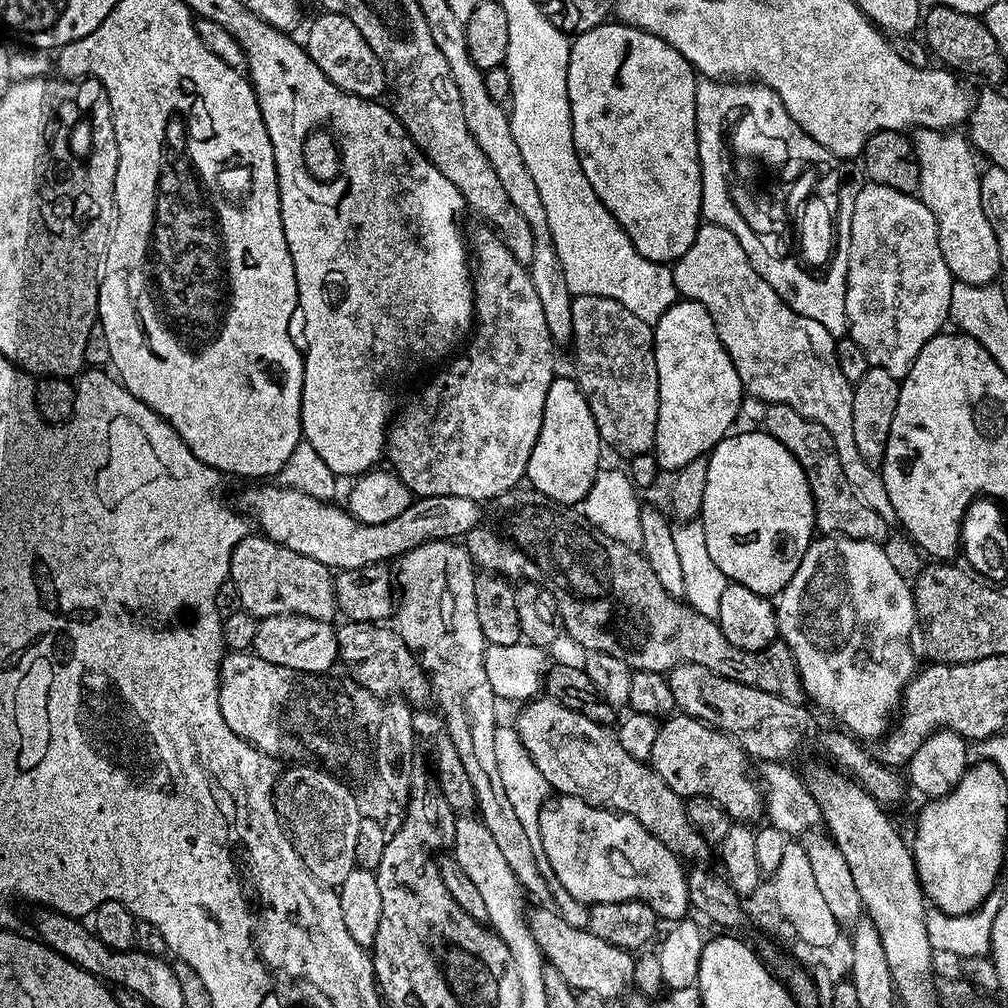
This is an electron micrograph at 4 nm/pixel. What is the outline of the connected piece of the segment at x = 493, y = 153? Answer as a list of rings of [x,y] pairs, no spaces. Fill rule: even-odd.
[[[443,15],[431,17],[432,37],[438,50],[442,50],[442,54],[448,59],[448,65],[452,68],[452,77],[458,86],[458,94],[462,98],[464,117],[472,137],[476,139],[478,146],[486,154],[490,166],[498,174],[498,182],[502,182],[502,187],[506,189],[508,200],[514,202],[514,206],[518,206],[518,214],[522,214],[522,218],[530,222],[530,230],[536,239],[536,253],[530,268],[535,273],[534,279],[540,287],[542,310],[546,314],[546,322],[552,339],[557,345],[569,343],[572,340],[571,304],[573,297],[567,288],[561,286],[562,277],[558,271],[556,254],[555,251],[549,250],[552,248],[552,236],[550,223],[546,222],[546,206],[542,206],[538,187],[534,186],[534,180],[530,178],[530,170],[526,170],[526,162],[522,162],[522,153],[519,152],[518,145],[514,142],[514,134],[510,130],[509,113],[505,109],[503,112],[496,105],[495,98],[488,93],[488,88],[484,85],[485,73],[477,68],[468,56],[467,42],[461,35],[461,25],[453,20],[451,15]]]

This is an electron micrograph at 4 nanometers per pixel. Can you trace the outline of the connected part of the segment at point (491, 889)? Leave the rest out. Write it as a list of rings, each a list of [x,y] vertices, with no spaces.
[[[480,818],[474,820],[460,820],[456,824],[456,860],[460,863],[463,879],[474,882],[475,888],[486,902],[487,923],[493,932],[506,942],[506,946],[513,956],[514,950],[540,950],[538,942],[534,942],[534,934],[530,934],[525,913],[520,912],[519,896],[521,885],[516,880],[515,873],[506,864],[494,834],[484,825]]]

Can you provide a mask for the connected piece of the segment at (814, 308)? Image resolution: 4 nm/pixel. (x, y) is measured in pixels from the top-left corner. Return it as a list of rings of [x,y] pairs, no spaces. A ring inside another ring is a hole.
[[[725,82],[721,88],[696,88],[696,124],[697,124],[697,142],[700,151],[700,169],[702,170],[702,202],[701,213],[703,219],[709,224],[717,224],[726,230],[730,230],[730,234],[734,234],[734,238],[738,238],[738,242],[742,242],[742,250],[746,250],[746,254],[750,258],[750,262],[754,266],[754,270],[758,270],[760,277],[770,285],[776,293],[781,296],[785,304],[789,304],[794,311],[806,318],[814,318],[814,322],[818,322],[818,326],[826,326],[826,330],[834,338],[843,337],[848,331],[848,315],[846,314],[846,286],[848,285],[848,251],[850,250],[850,218],[854,214],[854,198],[858,198],[862,187],[862,172],[859,167],[856,168],[851,159],[841,158],[834,155],[830,150],[826,150],[826,146],[822,146],[818,142],[814,142],[814,138],[810,138],[810,134],[806,134],[802,130],[802,126],[798,126],[798,122],[794,122],[794,118],[790,118],[790,114],[786,110],[786,106],[778,98],[778,94],[767,86],[757,87],[752,82]],[[746,120],[754,120],[756,128],[762,130],[758,134],[756,140],[752,140],[752,144],[760,150],[760,164],[756,166],[756,174],[758,174],[758,182],[770,182],[770,180],[786,180],[790,168],[796,168],[804,178],[810,176],[810,168],[812,168],[812,158],[816,158],[816,164],[824,164],[824,168],[832,170],[838,178],[840,184],[846,184],[846,188],[842,190],[842,206],[840,206],[840,250],[836,256],[834,264],[820,264],[820,262],[812,262],[808,260],[806,252],[802,246],[794,248],[790,254],[778,254],[778,262],[772,262],[770,256],[766,254],[764,248],[760,248],[760,242],[756,240],[756,236],[746,228],[746,224],[740,220],[740,216],[736,216],[734,208],[732,208],[732,200],[726,196],[724,192],[724,150],[728,150],[728,132],[732,128],[738,128],[746,122]]]

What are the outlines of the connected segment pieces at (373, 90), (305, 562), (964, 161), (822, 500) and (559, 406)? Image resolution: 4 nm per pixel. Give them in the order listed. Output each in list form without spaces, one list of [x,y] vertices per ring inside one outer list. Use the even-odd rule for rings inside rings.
[[[325,11],[320,15],[324,16],[318,17],[308,28],[308,57],[318,65],[322,74],[326,74],[326,78],[330,78],[330,82],[337,84],[343,92],[365,98],[379,97],[379,92],[383,93],[386,88],[384,67],[374,50],[370,50],[366,38],[362,38],[358,26],[354,26],[350,18],[337,12]]]
[[[263,534],[255,535],[245,535],[244,539],[236,543],[235,548],[232,549],[230,570],[252,572],[256,576],[256,580],[252,582],[262,580],[264,586],[272,586],[272,588],[278,586],[282,588],[284,582],[284,588],[288,586],[284,594],[284,608],[289,614],[309,616],[312,620],[331,621],[333,619],[331,616],[337,615],[338,612],[333,569],[314,558],[306,558],[306,554],[298,554],[288,549],[284,544],[276,544]],[[290,588],[294,588],[292,594]]]
[[[917,127],[911,133],[912,145],[916,147],[916,157],[920,167],[919,199],[934,214],[934,222],[938,226],[938,242],[942,250],[942,258],[946,258],[946,266],[953,277],[962,284],[988,284],[1001,275],[999,264],[998,239],[983,213],[982,195],[979,193],[981,173],[976,170],[976,160],[969,141],[959,136],[956,130]]]
[[[769,404],[763,410],[763,431],[772,435],[789,451],[806,476],[806,482],[812,491],[815,531],[826,536],[845,536],[883,545],[888,536],[890,521],[882,518],[882,514],[870,510],[870,506],[866,506],[866,502],[862,502],[862,498],[854,494],[850,482],[846,482],[846,474],[842,474],[842,462],[838,462],[834,438],[830,438],[824,428],[816,428],[818,422],[808,424],[810,418],[806,417],[800,420],[802,414],[785,404]]]
[[[555,377],[547,391],[542,430],[531,451],[526,478],[529,485],[546,494],[553,503],[574,506],[586,499],[600,471],[602,441],[585,396],[573,378]]]

